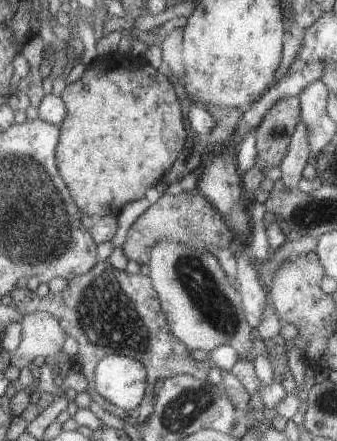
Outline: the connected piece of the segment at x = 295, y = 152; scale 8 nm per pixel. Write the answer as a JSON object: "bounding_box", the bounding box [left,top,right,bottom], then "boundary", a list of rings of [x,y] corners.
{"bounding_box":[279,121,311,189],"boundary":[[[300,121],[295,128],[294,134],[286,153],[286,156],[279,164],[282,171],[281,182],[285,187],[293,189],[303,178],[303,170],[311,156],[309,143],[309,130],[304,121]]]}

